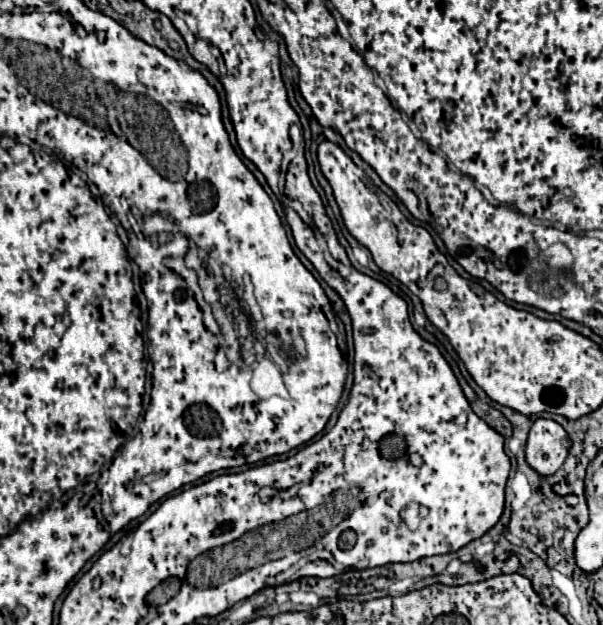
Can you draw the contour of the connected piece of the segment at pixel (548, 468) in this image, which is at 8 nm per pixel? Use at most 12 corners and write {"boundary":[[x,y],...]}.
{"boundary":[[560,426],[530,428],[526,462],[542,476],[564,464],[572,442]]}

